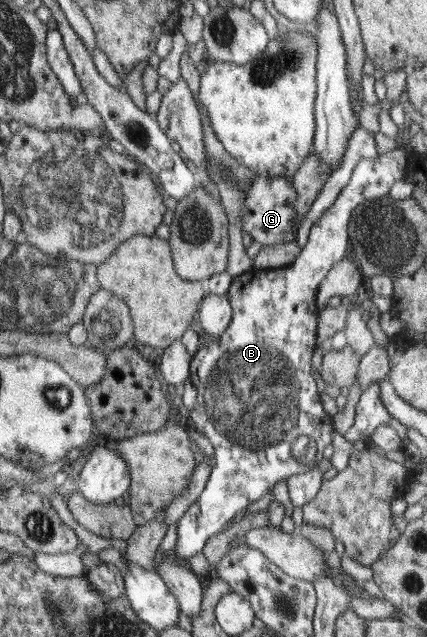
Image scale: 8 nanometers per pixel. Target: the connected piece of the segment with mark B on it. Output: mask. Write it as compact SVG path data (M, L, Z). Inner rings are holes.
M400 150L377 152L375 158L363 158L356 163L348 184L341 190L333 206L313 223L307 245L302 248L293 264L279 268L257 270L252 267L235 277L228 291L232 307L232 318L219 341L207 343L195 353L190 365L188 380L197 390L197 403L190 412L190 425L212 443L216 460L210 478L198 501L178 521L176 547L171 551L180 561L187 561L203 550L206 541L225 529L235 517L245 512L247 505L259 501L275 484L301 473L301 465L295 465L291 445L300 435L316 441L319 451L331 445L331 415L319 401L317 383L311 377L311 355L315 353L315 331L317 331L317 307L315 295L317 285L326 280L331 268L346 257L349 237L349 221L353 209L375 197L385 197L395 181L404 178L408 165L408 152Z

